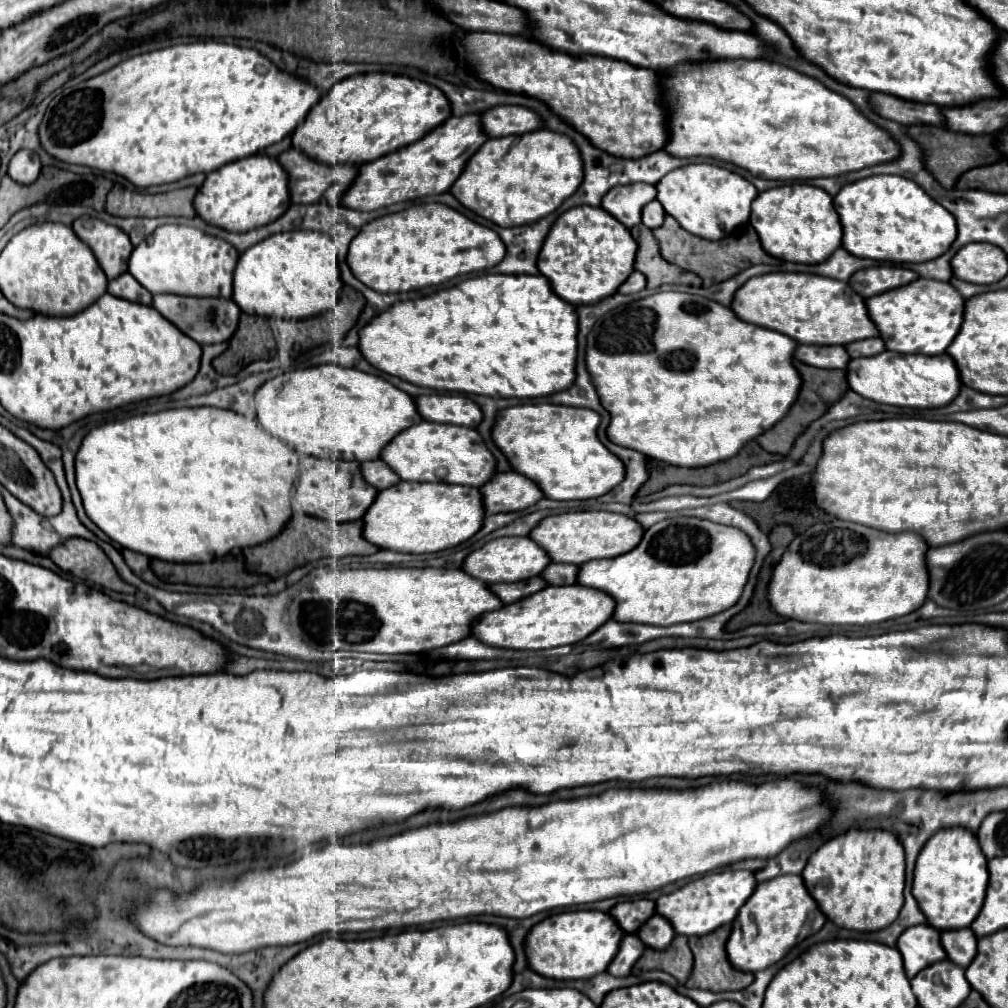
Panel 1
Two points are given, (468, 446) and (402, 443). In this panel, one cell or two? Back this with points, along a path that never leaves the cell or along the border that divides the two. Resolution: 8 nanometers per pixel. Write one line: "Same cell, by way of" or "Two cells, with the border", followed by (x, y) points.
Same cell, by way of (455, 446), (445, 440), (415, 435)

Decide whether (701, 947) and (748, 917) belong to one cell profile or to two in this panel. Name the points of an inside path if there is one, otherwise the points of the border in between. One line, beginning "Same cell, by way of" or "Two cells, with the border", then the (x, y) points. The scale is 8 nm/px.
Two cells, with the border (732, 925), (730, 938), (727, 940), (726, 943), (727, 958), (730, 959), (731, 966), (734, 966), (735, 970), (754, 973)

